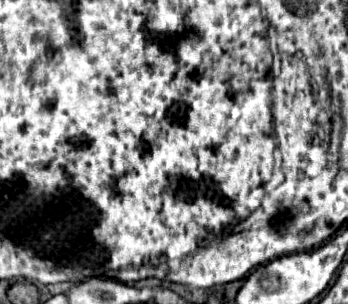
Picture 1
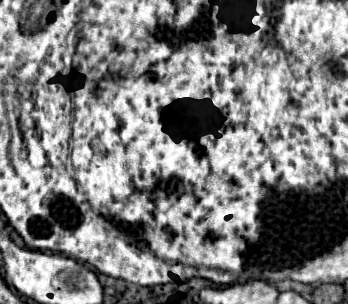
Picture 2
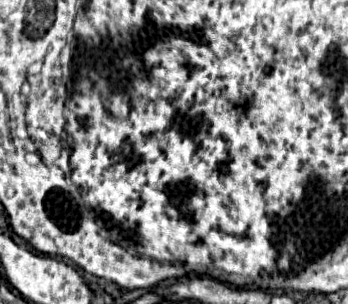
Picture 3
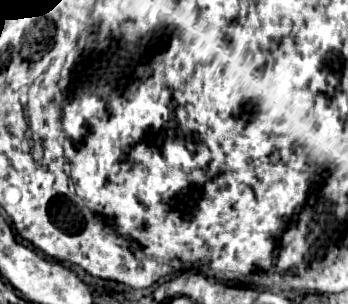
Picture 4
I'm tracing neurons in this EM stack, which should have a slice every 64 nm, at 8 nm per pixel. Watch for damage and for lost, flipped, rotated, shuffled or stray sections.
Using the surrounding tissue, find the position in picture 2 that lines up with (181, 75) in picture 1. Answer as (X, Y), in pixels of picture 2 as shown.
(168, 74)

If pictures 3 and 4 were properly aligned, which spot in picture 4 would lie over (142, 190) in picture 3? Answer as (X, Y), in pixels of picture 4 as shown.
(147, 192)

